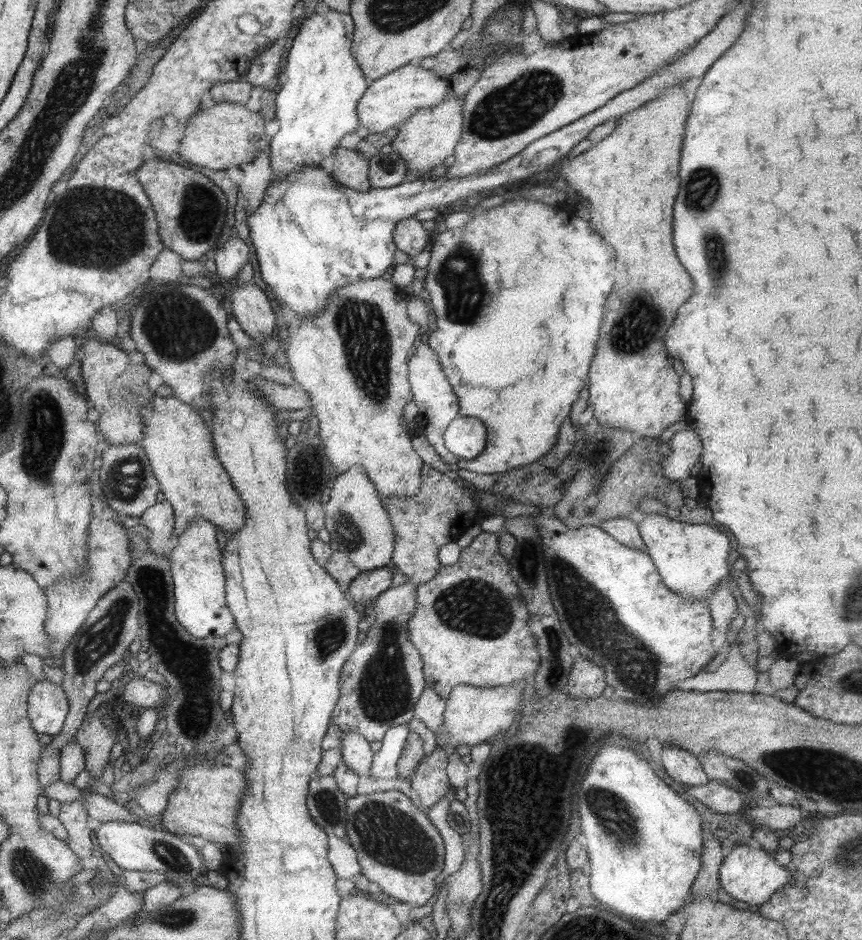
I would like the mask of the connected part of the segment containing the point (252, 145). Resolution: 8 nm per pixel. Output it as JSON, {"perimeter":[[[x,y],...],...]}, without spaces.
{"perimeter":[[[217,102],[211,108],[198,109],[184,127],[179,154],[187,163],[213,171],[227,171],[249,164],[269,145],[264,132],[264,118],[245,105],[234,102]]]}

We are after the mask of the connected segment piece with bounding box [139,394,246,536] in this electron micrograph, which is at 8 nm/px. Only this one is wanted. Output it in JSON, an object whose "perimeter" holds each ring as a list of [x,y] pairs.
{"perimeter":[[[154,394],[139,414],[144,420],[144,437],[139,444],[145,449],[160,490],[174,509],[174,533],[182,533],[196,517],[204,517],[216,530],[227,532],[226,536],[242,529],[246,523],[244,502],[216,454],[210,427],[199,411],[174,396]]]}

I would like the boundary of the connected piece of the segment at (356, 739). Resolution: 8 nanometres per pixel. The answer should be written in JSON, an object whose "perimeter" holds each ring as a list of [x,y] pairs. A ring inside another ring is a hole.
{"perimeter":[[[343,733],[340,747],[343,762],[359,777],[372,776],[370,771],[375,756],[370,743],[360,734]]]}

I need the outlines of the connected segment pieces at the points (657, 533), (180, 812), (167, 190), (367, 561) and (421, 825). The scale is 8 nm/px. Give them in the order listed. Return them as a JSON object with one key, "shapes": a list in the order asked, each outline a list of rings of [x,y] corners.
{"shapes":[[[[650,511],[645,512],[645,519],[638,528],[662,582],[676,595],[706,601],[722,580],[729,579],[733,571],[727,562],[730,540],[717,526],[690,524],[669,518],[666,513]]],[[[206,762],[204,765],[193,766],[190,768],[183,768],[181,776],[178,777],[178,785],[176,791],[168,797],[168,804],[164,813],[160,816],[159,827],[168,830],[170,833],[179,837],[202,836],[210,843],[219,845],[226,845],[228,847],[238,846],[240,841],[240,830],[236,826],[236,819],[238,819],[238,809],[240,809],[240,801],[242,795],[246,793],[246,776],[240,770],[234,770],[230,766],[208,766]]],[[[163,155],[160,160],[144,162],[135,174],[155,210],[158,232],[166,248],[192,261],[218,249],[223,238],[228,200],[210,178],[179,166]]],[[[352,467],[334,477],[333,486],[328,488],[330,499],[324,505],[325,528],[360,572],[389,566],[394,552],[394,529],[384,509],[378,491],[362,467]]],[[[390,790],[349,797],[347,814],[346,834],[352,848],[356,850],[362,875],[399,903],[416,905],[416,908],[426,905],[436,890],[435,880],[445,865],[445,842],[434,823],[428,819],[427,813],[414,805],[400,790]]]]}

